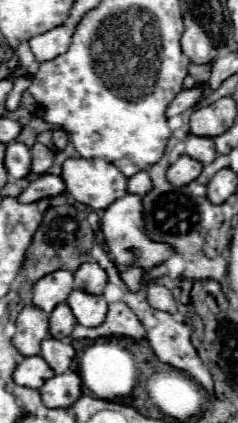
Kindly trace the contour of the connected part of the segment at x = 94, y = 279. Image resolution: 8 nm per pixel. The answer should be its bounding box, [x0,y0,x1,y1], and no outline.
[75,261,107,295]

